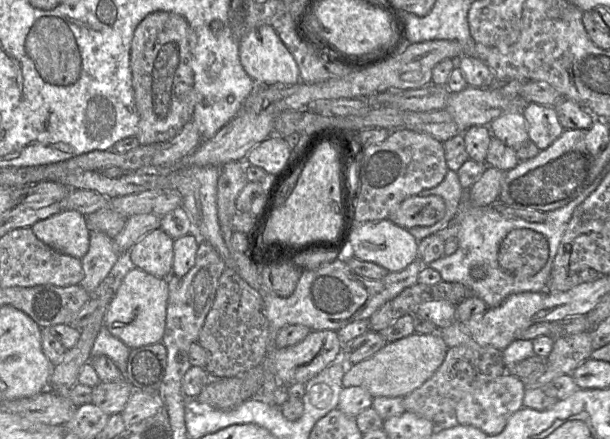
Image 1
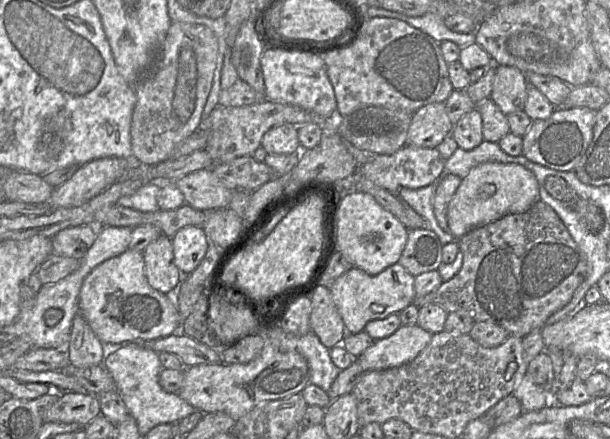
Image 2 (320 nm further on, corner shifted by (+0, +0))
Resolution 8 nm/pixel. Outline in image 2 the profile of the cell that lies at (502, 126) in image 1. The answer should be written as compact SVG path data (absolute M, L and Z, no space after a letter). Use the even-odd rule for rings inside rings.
M497 65L490 99L506 116L524 111L528 87L526 75L520 69Z

